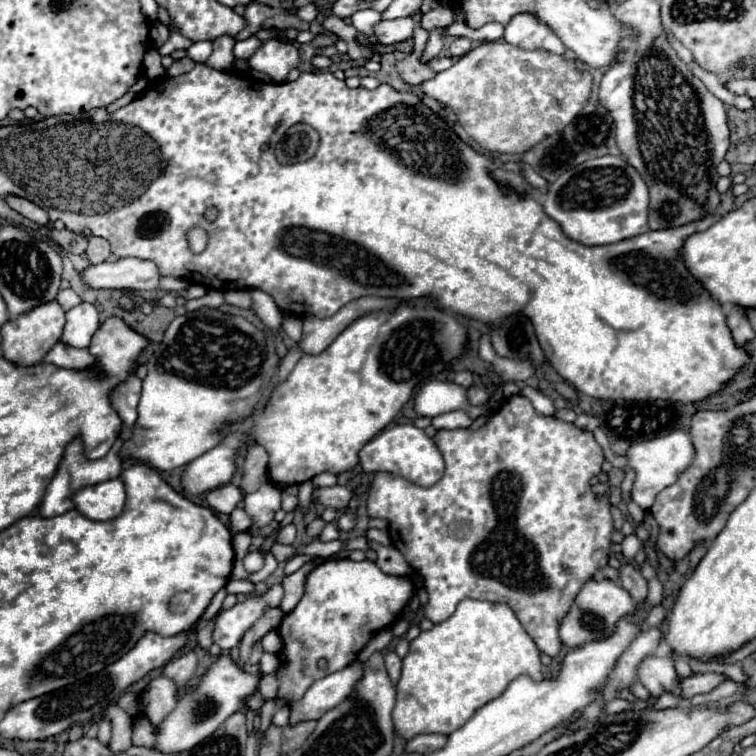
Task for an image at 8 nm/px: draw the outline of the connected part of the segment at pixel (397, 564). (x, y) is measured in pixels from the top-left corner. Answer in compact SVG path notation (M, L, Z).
M368 540L368 548L376 550L378 554L378 568L386 574L392 574L392 576L408 576L412 574L412 568L408 566L406 558L402 558L402 554L394 548L394 546L382 546L378 542L370 542Z

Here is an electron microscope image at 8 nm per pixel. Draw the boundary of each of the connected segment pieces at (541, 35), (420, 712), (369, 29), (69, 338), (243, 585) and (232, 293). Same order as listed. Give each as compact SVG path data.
M520 12L520 14L514 14L510 18L510 22L506 24L504 40L514 44L514 46L522 46L524 50L542 48L542 50L550 50L554 54L564 54L566 52L566 46L552 32L552 28L542 24L530 12Z
M466 598L466 600L462 600L462 602L456 606L456 612L454 612L448 620L444 620L444 622L440 622L440 624L434 624L430 630L420 632L420 634L410 642L410 650L408 650L408 654L402 658L402 674L400 674L400 680L398 680L398 684L396 684L396 706L394 706L394 710L392 710L396 734L402 736L404 740L410 740L410 738L414 738L414 736L418 736L418 734L446 734L446 736L448 736L448 734L452 734L454 730L462 728L462 726L472 718L472 714L474 714L478 708L482 708L482 706L488 704L490 700L498 698L498 696L506 690L506 686L508 686L514 678L518 678L518 674L530 674L530 678L542 678L542 674L544 674L544 672L542 672L542 664L540 664L540 650L536 648L534 640L528 636L528 632L526 632L526 630L522 628L522 624L518 622L516 614L514 614L506 604L494 604L494 602L484 602L484 600Z
M358 10L358 12L352 14L350 20L352 20L352 26L358 32L362 32L370 44L378 42L376 34L374 34L374 26L380 22L380 12L376 12L376 10Z
M82 302L66 312L66 326L60 340L74 348L86 348L98 326L98 310L92 304Z
M230 580L226 584L226 591L228 594L232 592L244 592L244 594L252 594L254 592L254 584L248 580Z
M228 290L224 292L224 298L228 304L238 306L242 310L252 308L252 298L250 298L250 290Z

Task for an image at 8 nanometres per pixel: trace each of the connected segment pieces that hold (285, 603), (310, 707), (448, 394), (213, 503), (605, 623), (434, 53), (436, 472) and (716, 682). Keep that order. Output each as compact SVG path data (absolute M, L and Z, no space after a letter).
M316 558L316 560L308 562L308 564L300 566L294 574L284 576L282 586L284 586L286 594L284 594L284 600L282 600L280 608L282 608L286 614L292 612L292 610L296 608L296 604L300 602L300 598L302 598L302 594L304 594L304 582L306 582L306 576L308 576L320 562L322 562L322 558Z
M354 662L352 666L316 680L300 700L290 704L288 724L294 726L306 720L322 718L326 710L332 710L338 702L342 702L342 698L346 698L346 694L350 694L354 682L358 682L358 674L362 674L362 670L358 670L358 662Z
M428 380L420 386L418 394L414 394L414 412L420 416L434 418L444 412L452 410L466 410L472 418L484 415L484 407L470 406L466 402L466 388L444 382L444 380Z
M226 484L220 486L218 490L210 490L210 494L206 494L206 500L210 504L212 510L220 512L220 514L230 514L242 500L242 490L234 484Z
M600 576L590 578L584 582L584 586L578 592L578 596L574 598L574 604L570 606L568 614L558 624L560 640L564 646L574 648L574 646L582 646L582 642L588 642L594 638L606 638L606 634L614 632L618 618L622 618L622 614L630 614L630 610L634 610L634 600L630 598L630 594L626 594L626 590L622 590L622 586L618 586L618 582L600 578Z
M432 28L428 42L426 42L426 48L420 56L420 62L430 62L430 60L438 58L442 48L444 48L444 28Z
M396 424L392 428L382 430L370 442L366 442L358 452L360 464L366 472L392 472L404 476L406 480L418 486L432 486L444 474L444 460L432 438L424 434L424 430L414 424Z
M712 672L690 676L690 678L682 680L682 698L692 698L692 696L696 696L696 694L712 692L712 690L714 690L716 686L720 686L724 680L728 680L726 674L712 674Z

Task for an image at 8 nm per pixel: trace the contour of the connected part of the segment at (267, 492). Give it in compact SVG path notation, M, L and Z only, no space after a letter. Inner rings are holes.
M266 482L254 494L244 496L244 510L252 520L252 528L264 528L274 520L274 512L280 508L280 490Z

